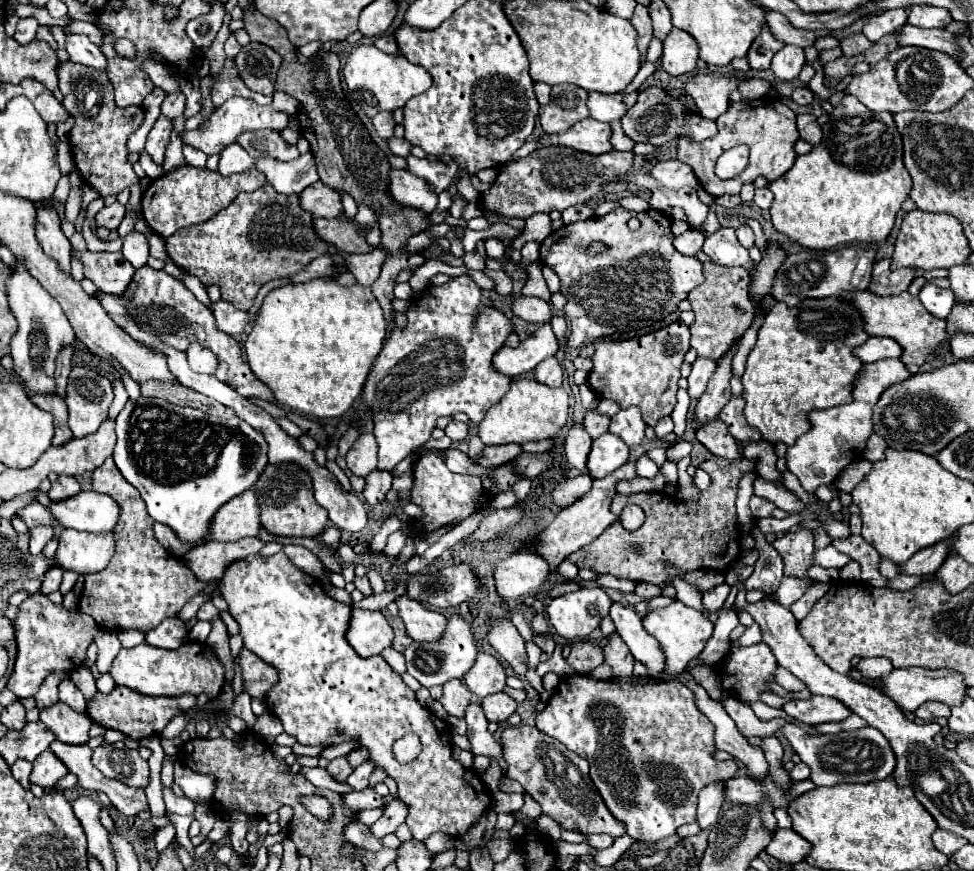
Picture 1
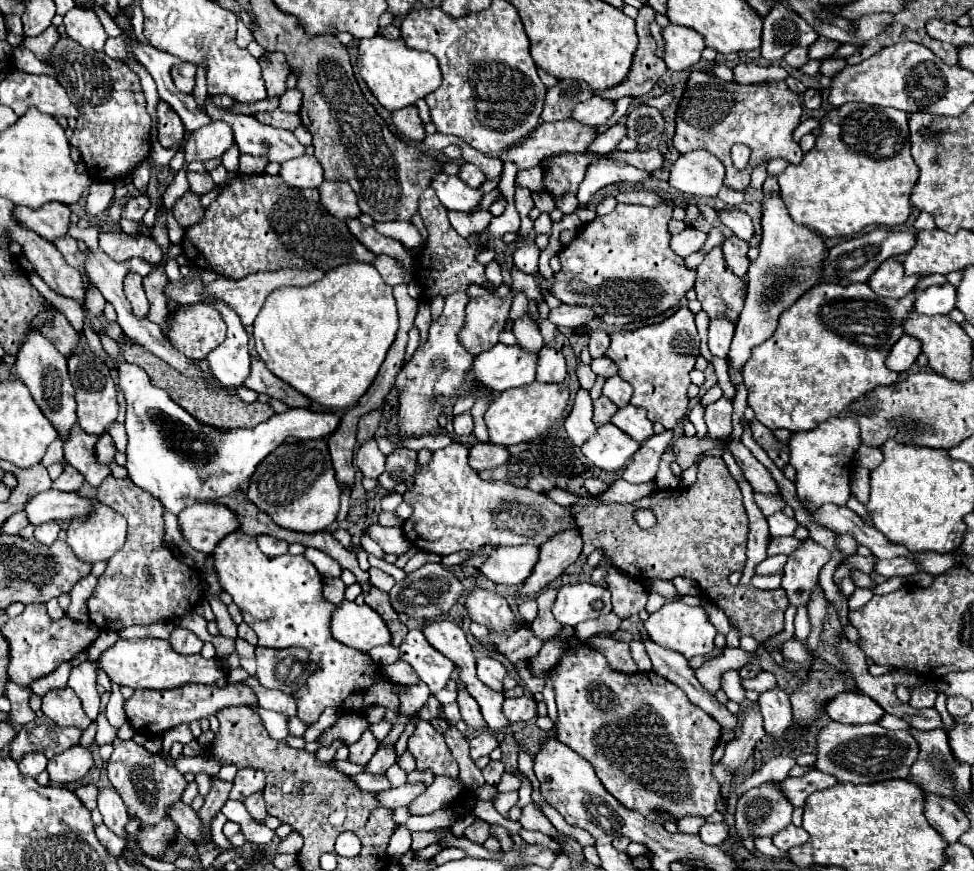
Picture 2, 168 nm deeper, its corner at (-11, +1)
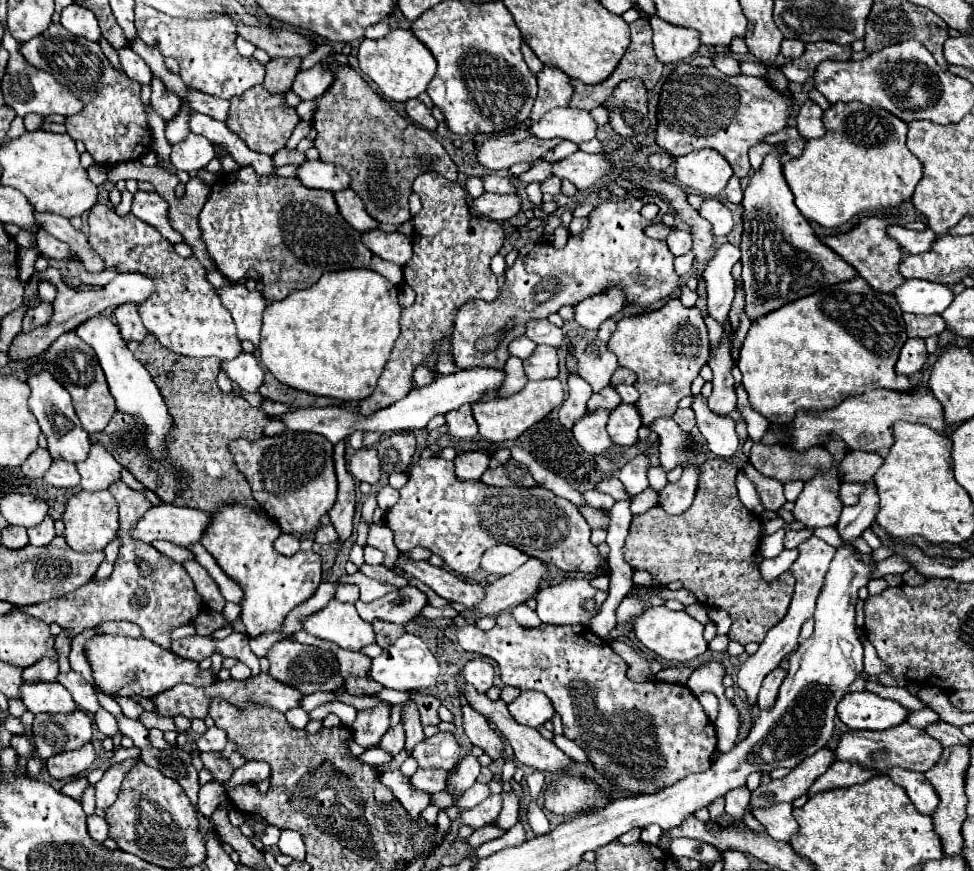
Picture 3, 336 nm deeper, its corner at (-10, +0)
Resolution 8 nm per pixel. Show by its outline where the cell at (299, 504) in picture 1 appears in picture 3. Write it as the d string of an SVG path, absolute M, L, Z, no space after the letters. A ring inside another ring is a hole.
M284 430L282 434L276 436L262 436L256 442L238 438L232 440L228 444L228 450L240 470L240 474L248 480L250 488L252 488L252 496L258 502L260 508L264 508L264 512L268 512L268 516L280 524L282 532L286 534L306 534L312 532L320 526L320 516L324 516L334 500L336 500L336 474L334 474L334 460L332 460L332 450L334 446L320 434L314 432L292 432L292 430Z

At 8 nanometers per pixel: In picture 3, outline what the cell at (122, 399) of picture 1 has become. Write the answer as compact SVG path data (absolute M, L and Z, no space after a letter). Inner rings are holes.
M116 482L108 490L120 506L120 536L124 538L124 546L120 548L120 556L114 562L114 572L110 574L110 578L90 580L64 598L24 606L20 610L48 624L56 622L72 636L80 634L82 630L96 628L100 622L126 620L138 624L144 638L156 642L162 648L170 648L170 632L178 626L190 624L204 610L204 602L196 592L192 578L188 576L188 572L184 572L180 564L160 554L152 544L128 540L128 530L132 528L132 524L136 524L136 518L140 518L152 506L146 496L128 488L124 482Z

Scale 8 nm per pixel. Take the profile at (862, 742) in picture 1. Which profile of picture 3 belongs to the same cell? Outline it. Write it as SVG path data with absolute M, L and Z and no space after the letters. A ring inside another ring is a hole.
M908 722L888 728L884 731L858 730L848 732L840 738L836 748L836 760L848 760L848 762L860 762L864 768L872 768L878 774L892 766L902 766L916 772L926 772L932 768L932 764L938 762L944 746L932 738L924 728L914 728Z

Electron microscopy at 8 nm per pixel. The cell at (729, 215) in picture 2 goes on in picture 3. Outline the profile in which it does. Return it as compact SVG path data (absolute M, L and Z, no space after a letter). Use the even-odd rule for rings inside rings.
M706 198L700 208L700 214L712 224L714 236L724 236L724 232L730 232L734 226L732 212L716 198Z

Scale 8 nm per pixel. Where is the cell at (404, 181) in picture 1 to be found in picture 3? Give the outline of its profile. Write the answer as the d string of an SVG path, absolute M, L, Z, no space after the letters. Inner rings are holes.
M484 192L478 200L472 202L472 208L480 216L486 216L486 218L492 218L498 222L508 222L520 210L520 196L504 196L504 194Z

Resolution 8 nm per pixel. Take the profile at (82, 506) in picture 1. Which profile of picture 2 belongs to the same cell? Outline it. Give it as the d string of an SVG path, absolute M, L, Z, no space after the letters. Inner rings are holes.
M45 491L29 499L25 513L29 523L41 525L47 521L73 521L73 519L87 519L95 511L93 499L81 497L77 493L61 493L61 491Z

